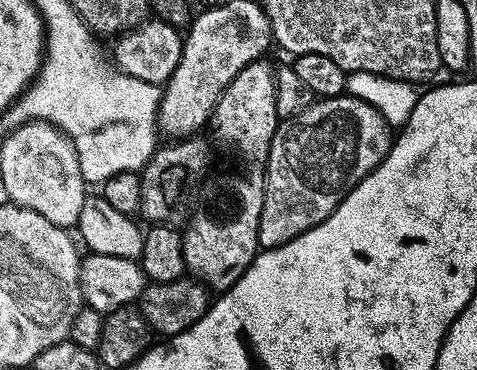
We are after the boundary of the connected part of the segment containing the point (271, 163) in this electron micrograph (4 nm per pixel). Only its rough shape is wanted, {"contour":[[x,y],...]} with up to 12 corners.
{"contour":[[348,94],[282,119],[258,245],[326,220],[394,139]]}

